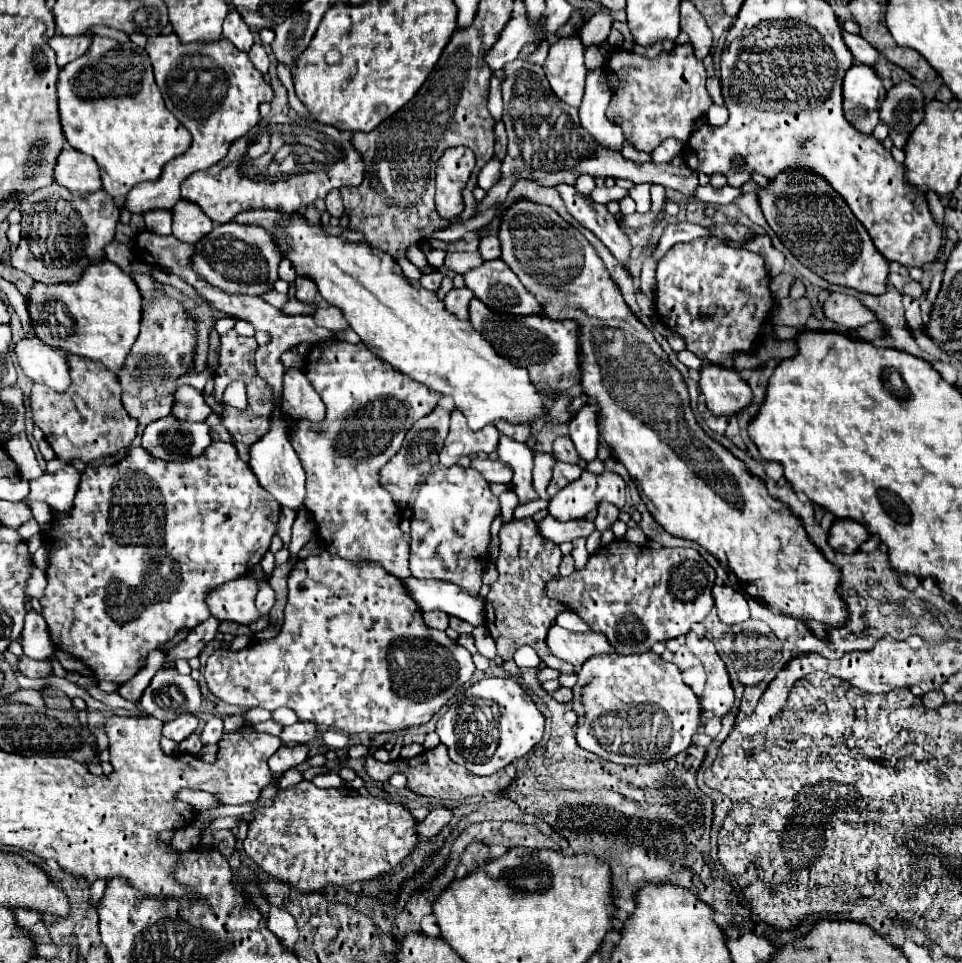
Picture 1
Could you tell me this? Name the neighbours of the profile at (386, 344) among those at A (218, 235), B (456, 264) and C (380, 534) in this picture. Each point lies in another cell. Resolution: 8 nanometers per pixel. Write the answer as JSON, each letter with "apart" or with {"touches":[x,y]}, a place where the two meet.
{"A":{"touches":[276,245]},"B":"apart","C":{"touches":[399,370]}}

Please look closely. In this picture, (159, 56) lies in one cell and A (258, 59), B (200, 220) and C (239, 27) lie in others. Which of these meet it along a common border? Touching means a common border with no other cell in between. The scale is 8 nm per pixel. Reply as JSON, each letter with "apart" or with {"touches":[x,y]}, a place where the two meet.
{"A":{"touches":[253,65]},"B":{"touches":[176,202]},"C":{"touches":[234,44]}}

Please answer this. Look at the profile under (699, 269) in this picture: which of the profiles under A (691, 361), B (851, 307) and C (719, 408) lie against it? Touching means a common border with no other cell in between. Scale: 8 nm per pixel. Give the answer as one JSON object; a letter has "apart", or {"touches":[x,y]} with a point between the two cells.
{"A":{"touches":[695,354]},"B":"apart","C":{"touches":[718,365]}}

